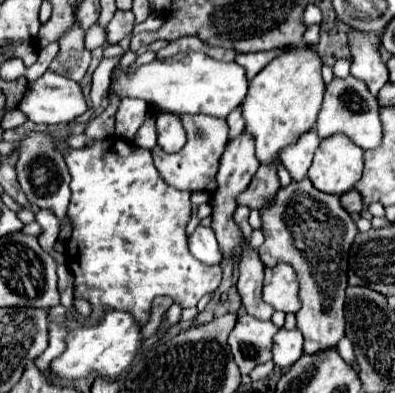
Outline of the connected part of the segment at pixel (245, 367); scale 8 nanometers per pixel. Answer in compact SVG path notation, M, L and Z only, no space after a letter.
M242 315L228 337L232 355L242 375L250 373L258 363L272 359L272 337L278 327L272 321L258 321L252 315Z

